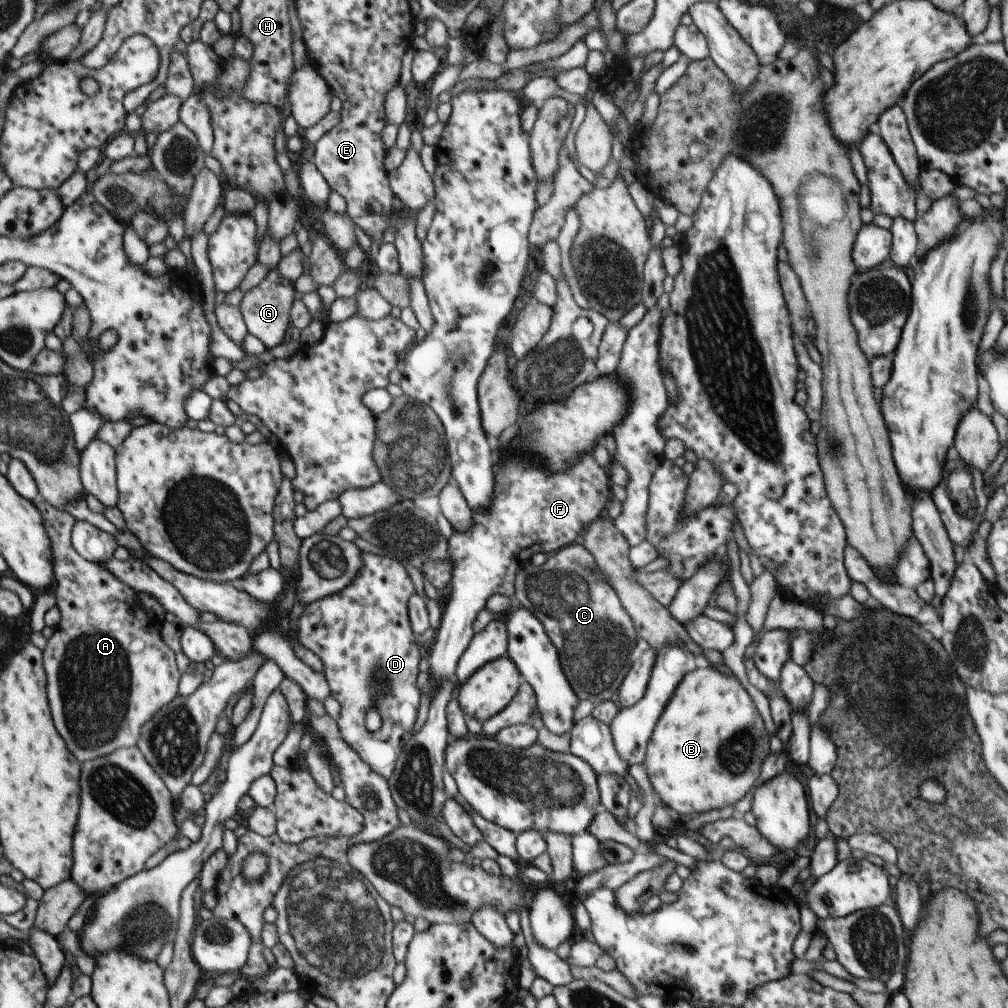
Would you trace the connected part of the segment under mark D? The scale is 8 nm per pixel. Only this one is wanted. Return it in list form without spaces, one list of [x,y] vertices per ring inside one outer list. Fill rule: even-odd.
[[[364,551],[362,555],[364,560],[364,566],[362,572],[360,572],[360,578],[353,580],[344,590],[336,593],[332,596],[321,598],[313,603],[307,604],[303,615],[300,617],[299,624],[297,625],[297,639],[306,647],[312,650],[312,652],[323,662],[323,672],[327,678],[328,686],[330,688],[331,696],[336,698],[341,706],[341,713],[337,719],[337,725],[340,729],[342,738],[356,751],[356,754],[368,764],[374,772],[377,772],[380,776],[388,779],[393,773],[396,766],[397,758],[400,756],[405,744],[411,739],[414,731],[414,723],[416,722],[416,715],[418,714],[418,708],[420,708],[420,696],[422,693],[416,685],[416,678],[418,673],[418,664],[420,659],[424,655],[423,647],[421,644],[416,643],[415,634],[411,627],[409,619],[409,598],[415,593],[414,585],[410,579],[408,572],[404,570],[402,564],[398,564],[396,560],[388,560],[388,558],[380,558],[380,556],[374,556],[374,554],[368,554]],[[374,708],[376,712],[381,716],[382,724],[378,730],[370,732],[365,725],[365,716],[368,710]]]

